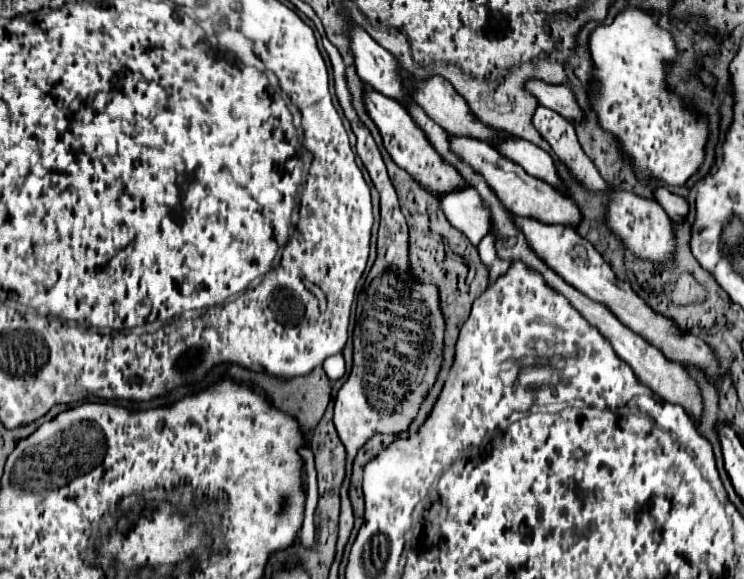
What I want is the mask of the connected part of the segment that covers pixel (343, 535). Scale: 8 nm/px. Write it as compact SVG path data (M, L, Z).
M345 484L345 488L341 488L341 514L339 514L339 536L337 536L339 544L337 544L337 548L345 546L345 542L349 540L351 528L353 528L353 508L351 508L351 502L347 496L347 484Z

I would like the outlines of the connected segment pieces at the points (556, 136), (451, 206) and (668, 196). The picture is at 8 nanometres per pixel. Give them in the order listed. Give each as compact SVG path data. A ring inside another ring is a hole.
M539 106L533 116L533 124L549 142L559 160L571 168L573 176L579 182L583 182L589 190L607 190L607 182L599 176L589 156L581 150L575 136L575 126L567 118L551 112L549 108Z
M475 188L459 190L455 194L443 194L441 202L447 220L471 242L475 242L475 238L483 238L493 230L491 210Z
M657 186L653 190L653 196L663 206L663 210L667 212L667 216L671 220L679 220L679 216L685 216L687 214L687 208L689 208L687 206L687 200L681 198L681 196L677 196L677 194L671 194L667 188Z

